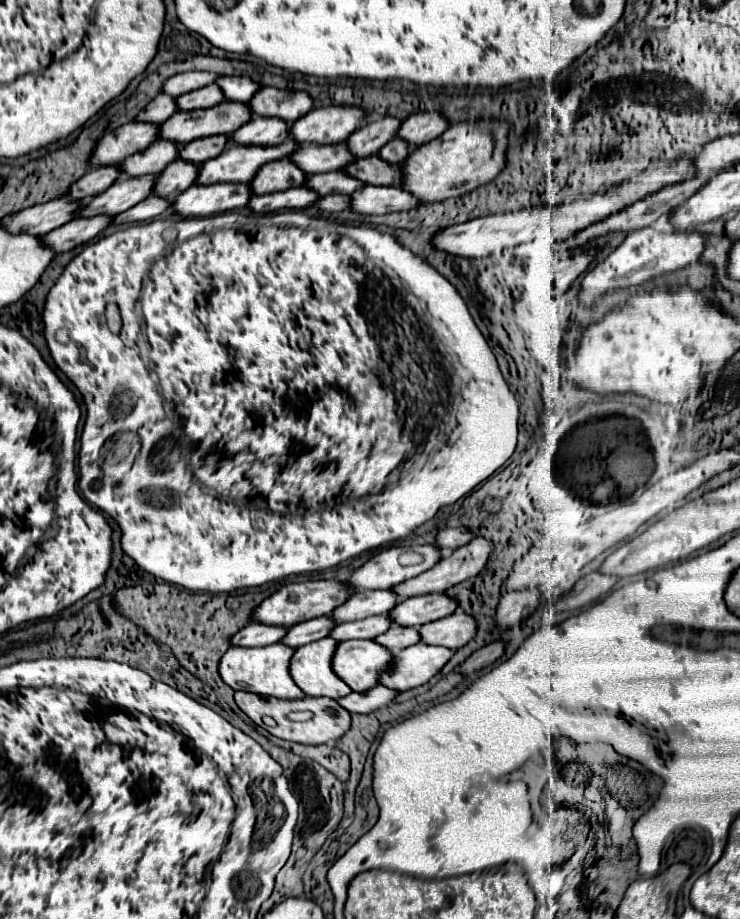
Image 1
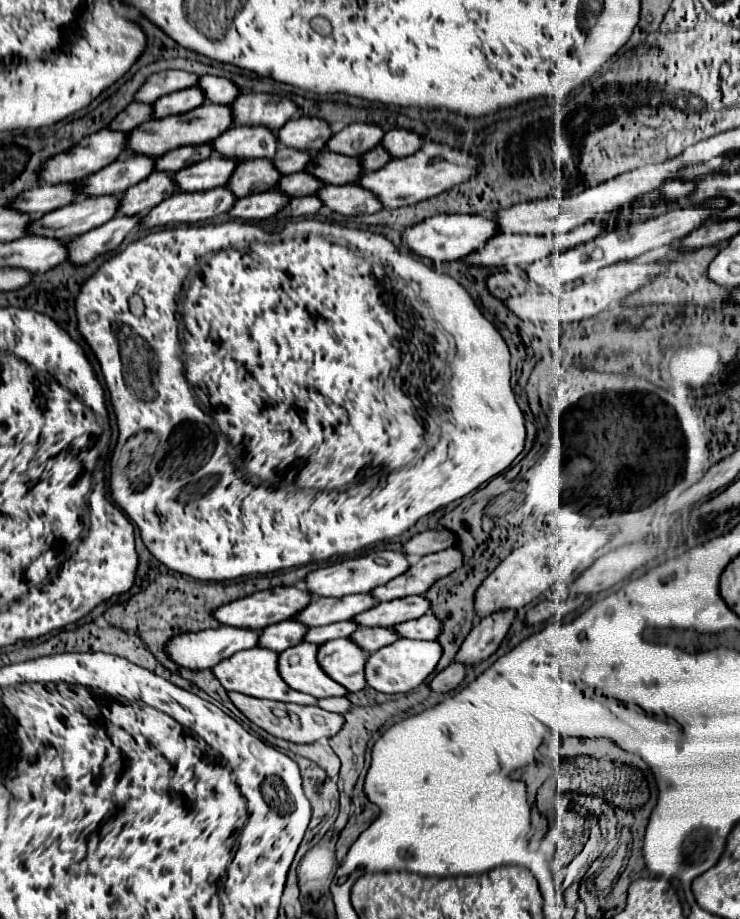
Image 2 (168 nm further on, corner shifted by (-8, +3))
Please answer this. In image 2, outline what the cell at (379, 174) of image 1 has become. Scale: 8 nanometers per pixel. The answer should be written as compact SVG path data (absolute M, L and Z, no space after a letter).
M320 151L306 169L328 185L348 185L362 177L362 161L358 157L346 157L338 153Z

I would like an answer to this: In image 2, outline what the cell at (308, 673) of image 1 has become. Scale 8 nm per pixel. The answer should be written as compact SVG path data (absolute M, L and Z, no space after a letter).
M298 643L278 657L278 671L282 673L282 679L296 691L314 695L316 699L334 697L334 695L348 695L346 687L336 683L332 677L328 677L320 663L316 661L318 645L314 643Z

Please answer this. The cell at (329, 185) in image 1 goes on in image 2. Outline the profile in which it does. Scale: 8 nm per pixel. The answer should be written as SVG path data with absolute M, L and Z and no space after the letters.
M308 171L294 173L294 175L284 175L278 189L284 193L290 193L290 197L302 197L302 195L314 195L318 189L326 187L318 177L310 175Z

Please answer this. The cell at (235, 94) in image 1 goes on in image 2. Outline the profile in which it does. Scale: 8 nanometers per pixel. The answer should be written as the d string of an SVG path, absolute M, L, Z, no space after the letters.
M202 75L200 83L202 89L206 89L206 99L214 101L218 105L230 105L240 95L240 89L236 83L232 83L226 77L214 77L214 75Z

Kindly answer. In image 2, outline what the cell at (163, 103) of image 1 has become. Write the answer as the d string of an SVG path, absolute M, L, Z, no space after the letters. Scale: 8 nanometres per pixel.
M130 103L112 123L110 129L118 129L118 131L134 131L138 125L142 125L144 121L152 119L152 105L148 103Z

